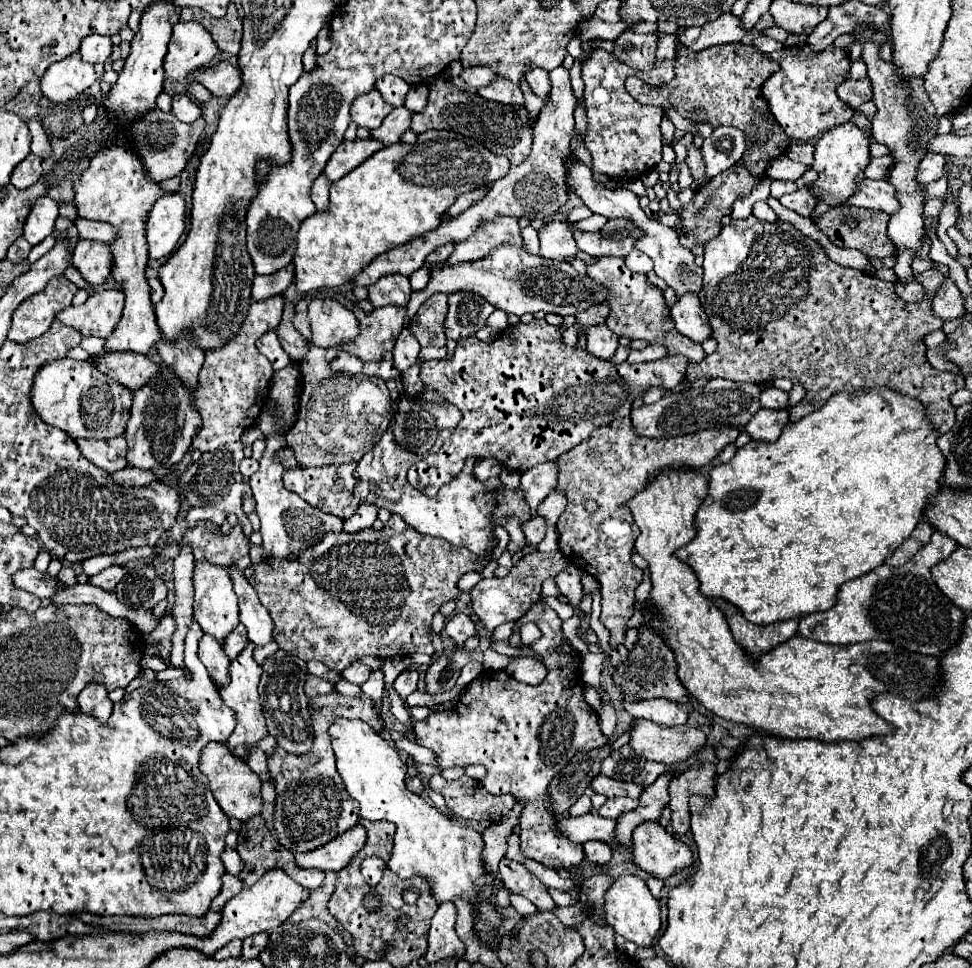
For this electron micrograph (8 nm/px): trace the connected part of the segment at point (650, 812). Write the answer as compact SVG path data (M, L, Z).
M665 771L657 777L657 781L649 787L645 787L639 807L635 811L629 811L619 817L617 821L617 841L621 847L631 847L631 827L637 827L645 821L659 821L663 809L669 803L669 781L675 777L675 773Z

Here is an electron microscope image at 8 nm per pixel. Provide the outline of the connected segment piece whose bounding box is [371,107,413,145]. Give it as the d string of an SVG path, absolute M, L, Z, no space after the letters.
M397 107L393 109L381 123L381 127L373 129L371 135L379 141L383 141L385 145L393 145L399 141L399 137L409 129L411 123L411 111L407 107Z

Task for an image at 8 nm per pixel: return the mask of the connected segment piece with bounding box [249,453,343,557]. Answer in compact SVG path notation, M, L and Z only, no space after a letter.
M263 453L259 459L257 473L251 475L249 485L253 489L253 499L257 503L255 511L261 519L261 537L263 537L263 549L269 557L289 557L291 553L299 553L313 543L317 543L325 533L329 531L341 531L343 519L337 519L335 515L321 513L319 509L305 503L297 493L291 493L283 487L281 475L283 465L273 453Z

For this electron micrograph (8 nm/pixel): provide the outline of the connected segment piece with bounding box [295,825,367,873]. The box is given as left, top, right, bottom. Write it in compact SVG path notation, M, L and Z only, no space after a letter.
M355 825L353 829L345 831L337 839L325 843L323 847L317 847L309 853L295 853L297 865L303 869L321 869L321 871L341 871L345 869L353 855L357 855L367 841L367 831L361 825Z

